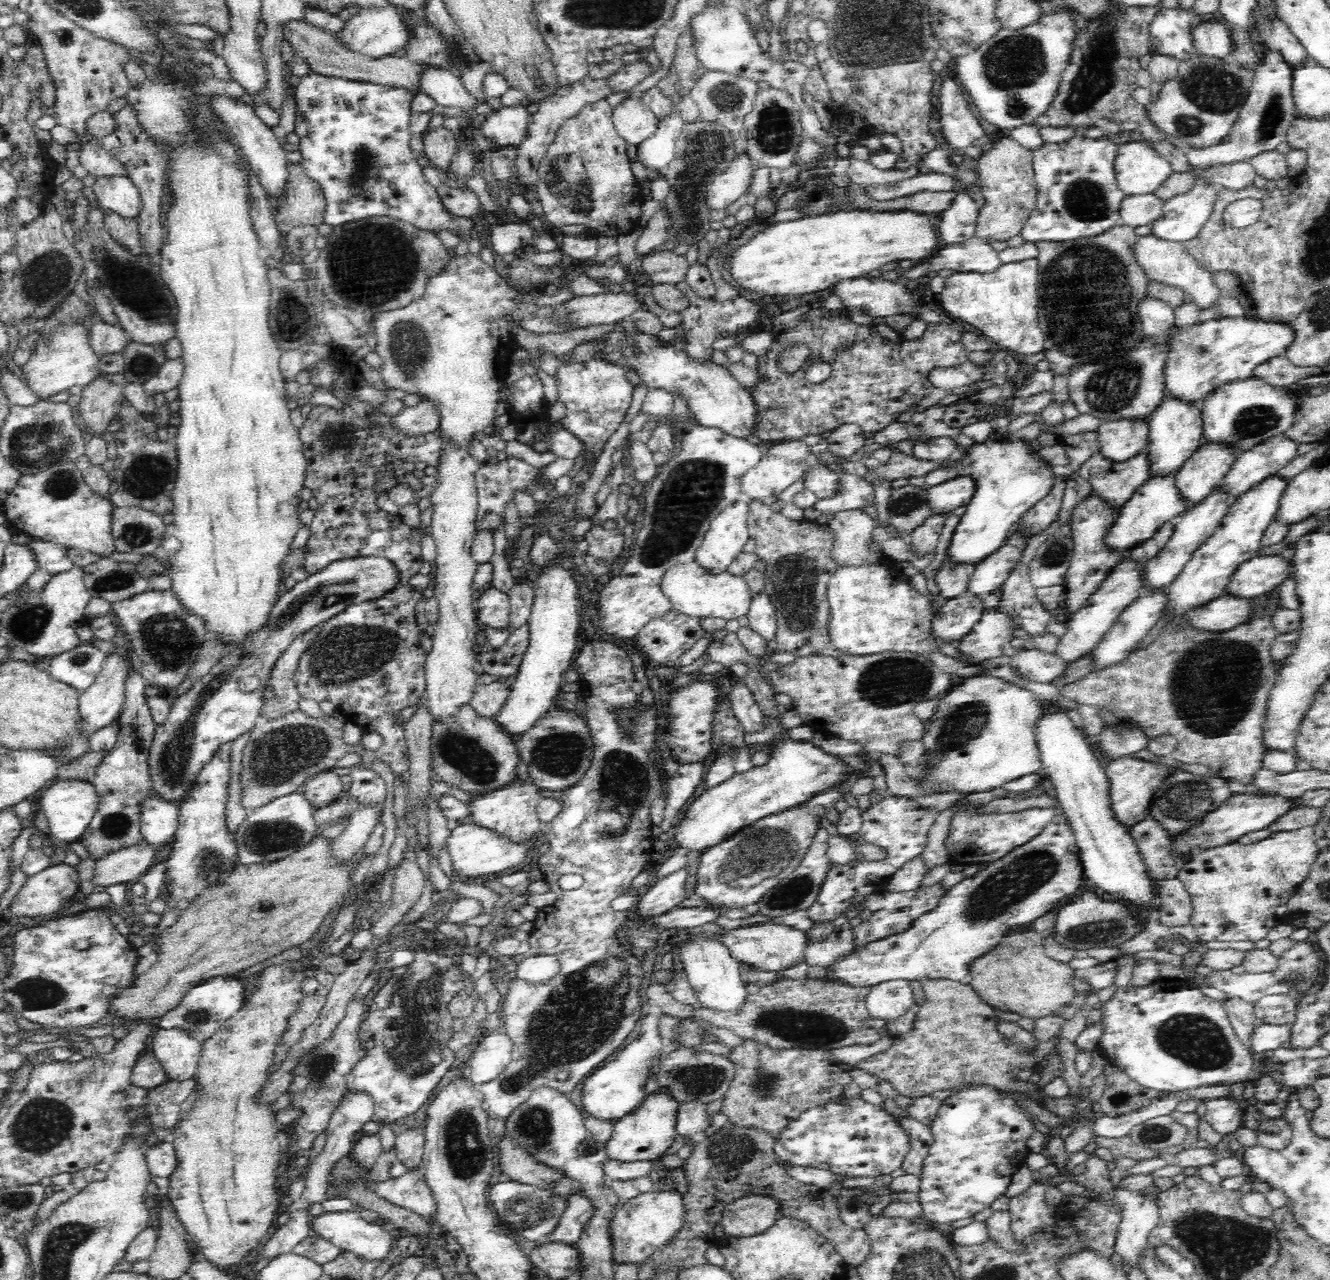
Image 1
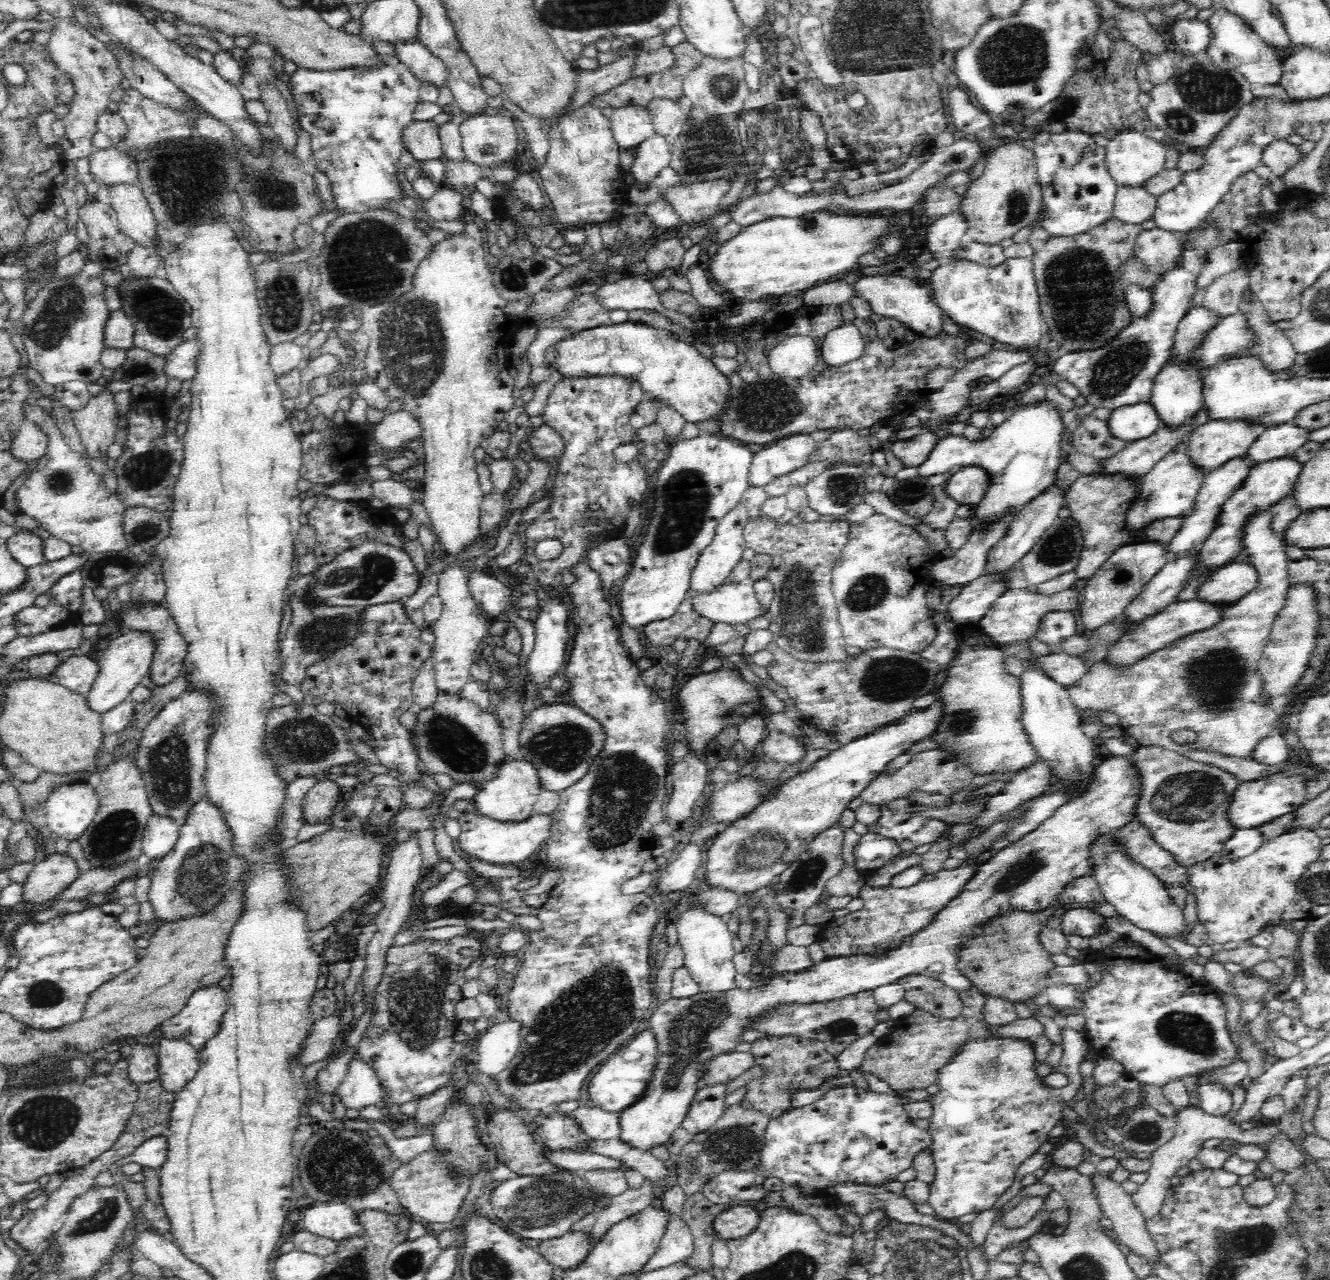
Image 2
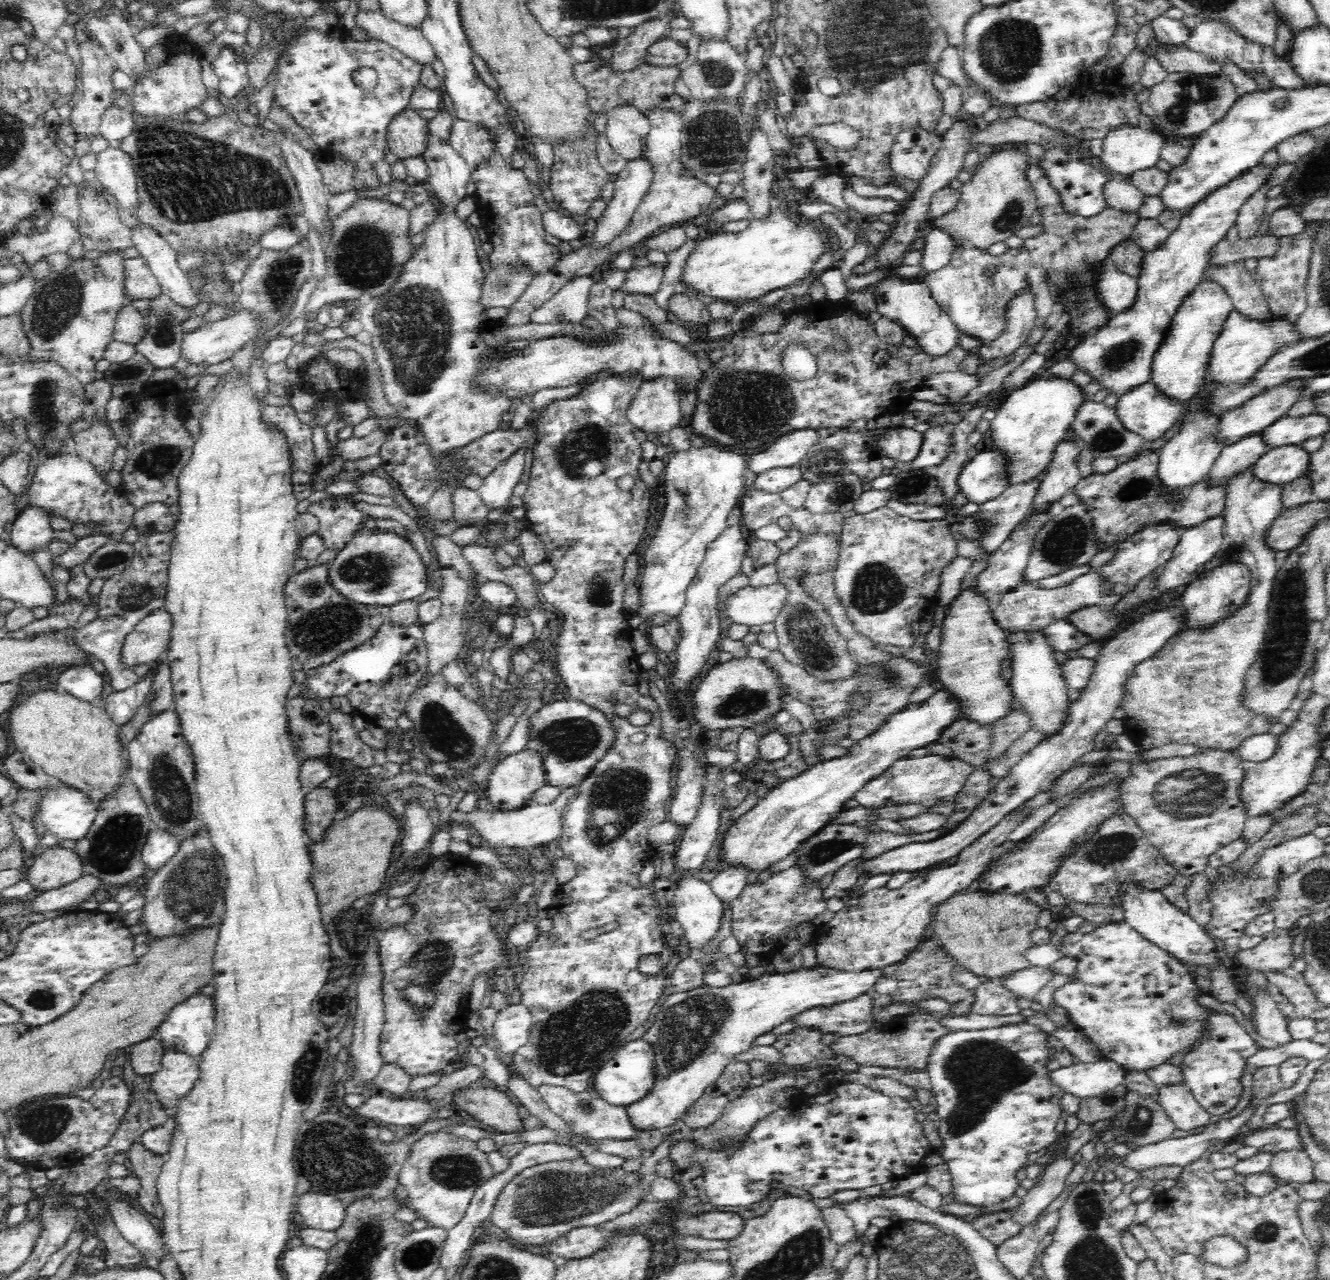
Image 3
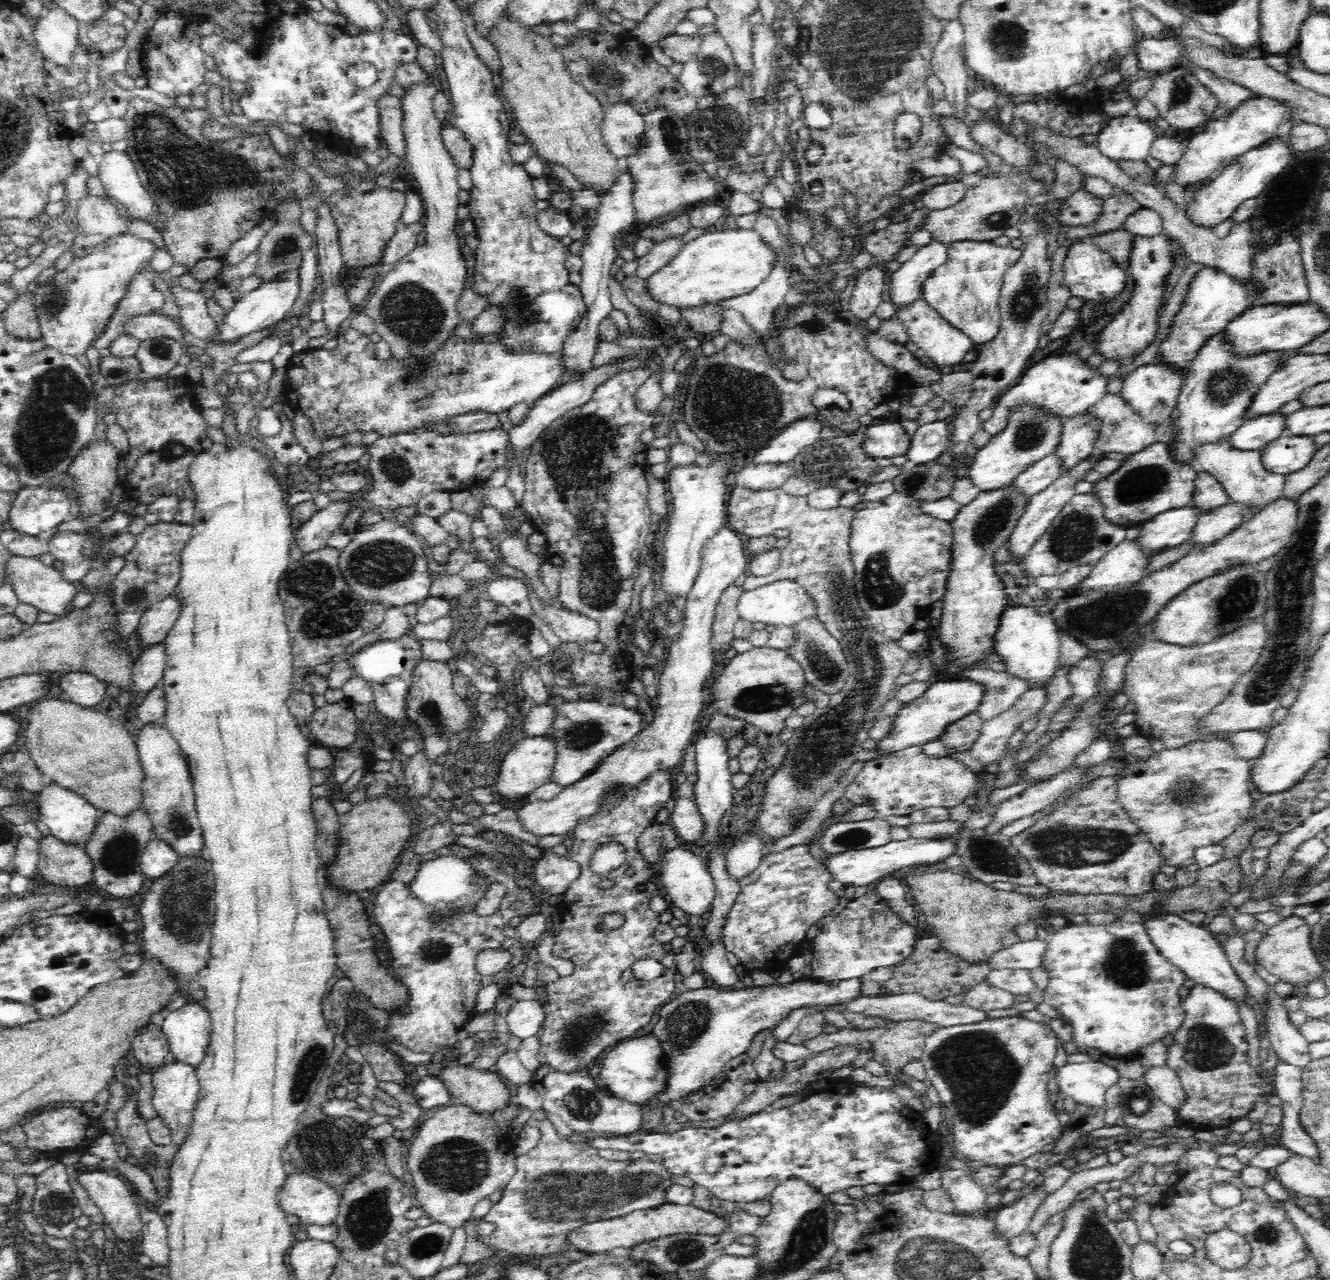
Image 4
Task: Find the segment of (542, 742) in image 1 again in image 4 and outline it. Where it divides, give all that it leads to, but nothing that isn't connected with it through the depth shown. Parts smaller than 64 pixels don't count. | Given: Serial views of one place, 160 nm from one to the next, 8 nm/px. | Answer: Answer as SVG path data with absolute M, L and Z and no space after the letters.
M587 697L556 704L556 714L552 716L552 723L545 734L553 740L556 749L551 781L567 787L592 774L605 757L641 732L643 717L637 709L627 708L620 701L611 705L608 701Z

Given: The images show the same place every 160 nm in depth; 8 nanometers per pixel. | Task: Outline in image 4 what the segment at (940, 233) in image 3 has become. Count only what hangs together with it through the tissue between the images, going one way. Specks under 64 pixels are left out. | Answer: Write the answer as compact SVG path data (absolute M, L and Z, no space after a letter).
M932 239L895 272L892 272L890 296L892 304L909 303L920 298L924 281L932 271L948 262L948 245Z

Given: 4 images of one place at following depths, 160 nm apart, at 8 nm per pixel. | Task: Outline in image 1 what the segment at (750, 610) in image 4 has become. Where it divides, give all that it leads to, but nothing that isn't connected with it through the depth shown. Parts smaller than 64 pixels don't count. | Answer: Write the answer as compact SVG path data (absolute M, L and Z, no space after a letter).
M695 559L692 562L670 566L660 580L660 591L670 601L672 609L688 617L702 619L718 618L734 620L747 615L753 598L743 576L731 572L713 572L701 566Z

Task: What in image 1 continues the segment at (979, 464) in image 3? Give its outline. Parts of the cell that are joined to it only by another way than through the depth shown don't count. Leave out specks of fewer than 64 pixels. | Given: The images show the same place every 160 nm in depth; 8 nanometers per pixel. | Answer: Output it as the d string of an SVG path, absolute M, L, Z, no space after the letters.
M958 476L956 480L948 480L940 486L928 488L926 490L927 501L931 516L948 515L956 508L968 504L973 497L974 490L973 480L969 476Z

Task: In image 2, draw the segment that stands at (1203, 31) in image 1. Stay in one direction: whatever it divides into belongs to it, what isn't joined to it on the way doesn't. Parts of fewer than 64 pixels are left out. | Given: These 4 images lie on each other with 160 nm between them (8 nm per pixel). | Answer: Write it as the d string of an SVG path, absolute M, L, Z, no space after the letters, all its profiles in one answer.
M1176 18L1171 21L1170 31L1181 52L1203 56L1210 46L1210 23L1198 18Z

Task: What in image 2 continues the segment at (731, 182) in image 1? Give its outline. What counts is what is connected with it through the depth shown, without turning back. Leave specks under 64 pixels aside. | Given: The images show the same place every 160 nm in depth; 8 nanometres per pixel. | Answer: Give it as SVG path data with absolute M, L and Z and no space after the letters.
M733 175L687 186L676 184L662 195L674 203L676 213L686 223L699 223L720 212L720 200L730 190L732 180Z

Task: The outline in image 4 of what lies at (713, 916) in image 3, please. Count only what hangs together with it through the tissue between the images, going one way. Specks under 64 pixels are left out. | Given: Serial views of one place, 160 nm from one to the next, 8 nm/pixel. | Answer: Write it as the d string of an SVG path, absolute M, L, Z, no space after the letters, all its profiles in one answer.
M685 845L664 851L660 859L660 872L657 879L660 880L658 882L668 904L680 908L692 923L702 923L708 917L716 896L716 885L714 885L714 877L704 864L703 856L694 854Z

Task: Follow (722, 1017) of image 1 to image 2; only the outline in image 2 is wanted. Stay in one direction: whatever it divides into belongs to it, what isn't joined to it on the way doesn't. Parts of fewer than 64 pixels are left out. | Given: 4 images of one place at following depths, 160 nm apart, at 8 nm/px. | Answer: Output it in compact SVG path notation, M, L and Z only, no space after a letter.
M863 990L824 1002L776 1003L753 1019L748 1019L743 1030L756 1030L758 1034L764 1034L766 1037L796 1037L826 1043L845 1042L850 1045L875 1032L880 1009L874 1000L873 990Z

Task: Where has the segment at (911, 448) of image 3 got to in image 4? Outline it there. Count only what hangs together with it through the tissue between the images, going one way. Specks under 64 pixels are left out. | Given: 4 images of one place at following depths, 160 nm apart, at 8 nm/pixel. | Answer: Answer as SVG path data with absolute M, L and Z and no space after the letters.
M876 421L862 431L864 451L875 459L906 456L912 444L912 436L906 433L899 421Z

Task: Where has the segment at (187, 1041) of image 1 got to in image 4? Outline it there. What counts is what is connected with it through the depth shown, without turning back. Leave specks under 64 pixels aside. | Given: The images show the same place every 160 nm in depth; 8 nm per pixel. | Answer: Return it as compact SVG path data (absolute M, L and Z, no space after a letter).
M168 1059L161 1068L153 1074L152 1085L154 1088L153 1099L151 1100L158 1117L170 1128L174 1146L183 1141L185 1133L188 1132L188 1124L192 1120L194 1106L198 1102L199 1083L196 1075L197 1068L184 1062Z

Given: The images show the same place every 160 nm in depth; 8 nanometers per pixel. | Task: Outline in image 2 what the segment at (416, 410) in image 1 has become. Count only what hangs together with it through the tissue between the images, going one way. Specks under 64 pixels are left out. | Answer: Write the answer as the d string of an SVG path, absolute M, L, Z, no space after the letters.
M408 409L389 413L373 426L372 439L385 447L398 447L410 440L420 440L422 436L421 420Z

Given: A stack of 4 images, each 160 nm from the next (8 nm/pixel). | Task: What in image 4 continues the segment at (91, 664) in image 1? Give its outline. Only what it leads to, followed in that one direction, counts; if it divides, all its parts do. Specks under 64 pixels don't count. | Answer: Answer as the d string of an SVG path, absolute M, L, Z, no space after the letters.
M68 671L60 677L65 699L82 707L99 704L107 695L106 687L106 682L84 671Z

